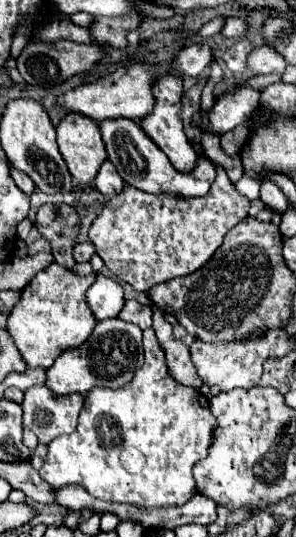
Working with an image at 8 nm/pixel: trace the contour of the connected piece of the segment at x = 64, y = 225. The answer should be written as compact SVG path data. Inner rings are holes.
M45 204L37 212L37 230L51 244L51 254L57 264L73 270L73 246L79 242L81 214L69 204Z

